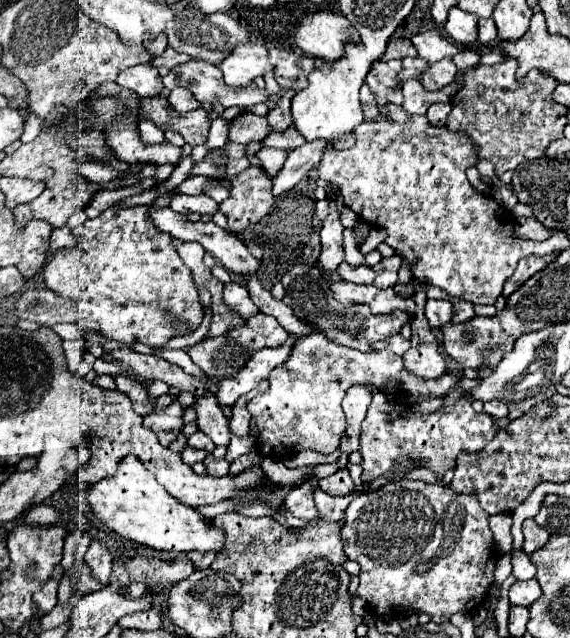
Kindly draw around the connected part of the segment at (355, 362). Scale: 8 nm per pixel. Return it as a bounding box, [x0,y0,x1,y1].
[248,332,498,482]

